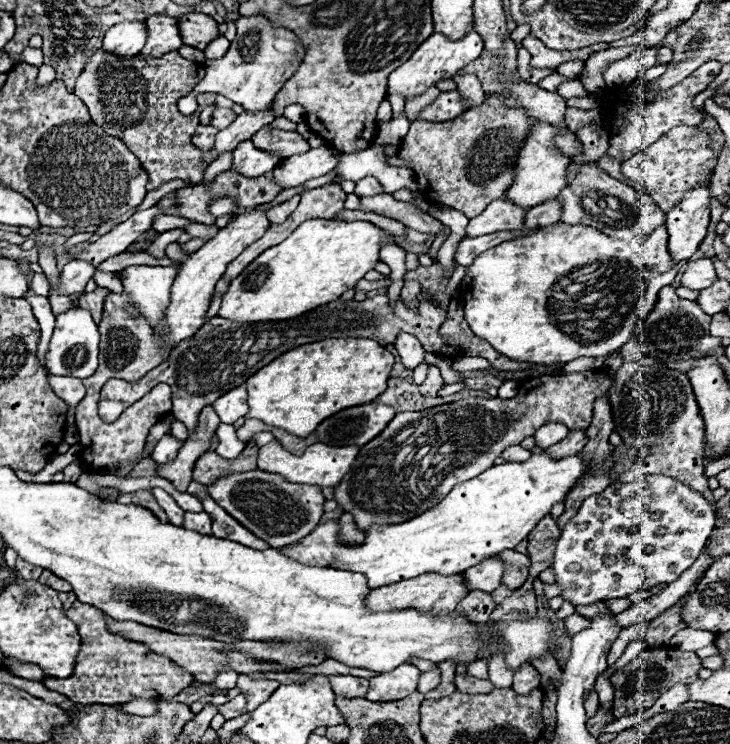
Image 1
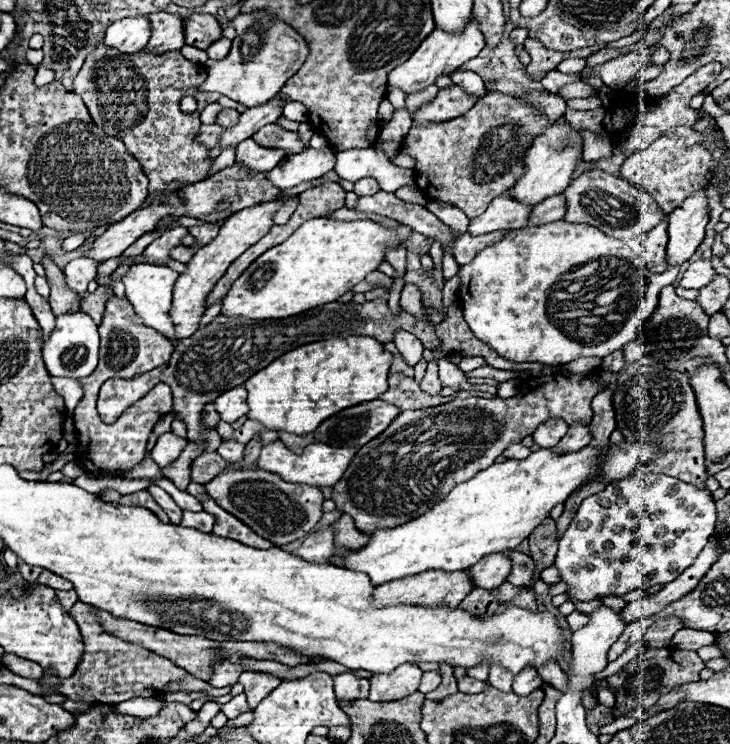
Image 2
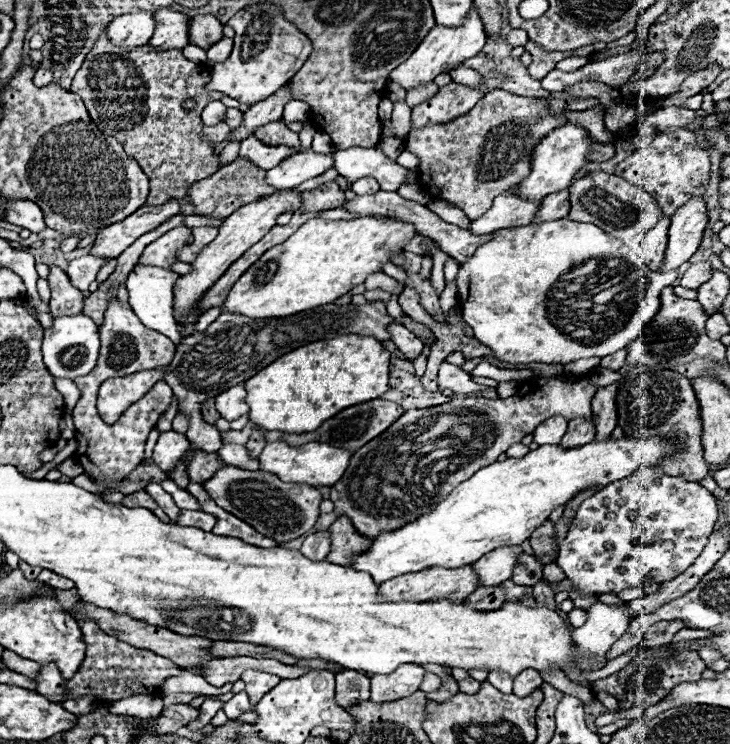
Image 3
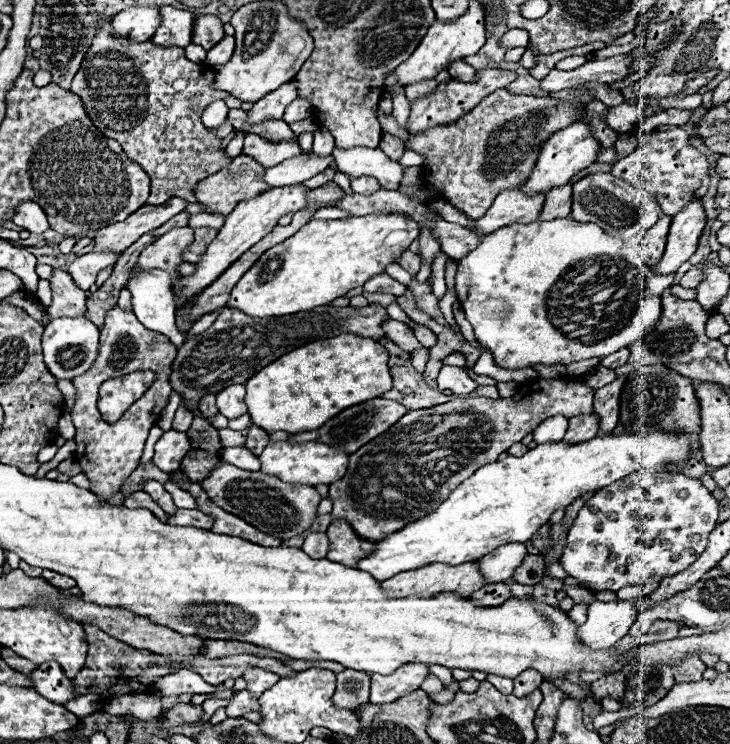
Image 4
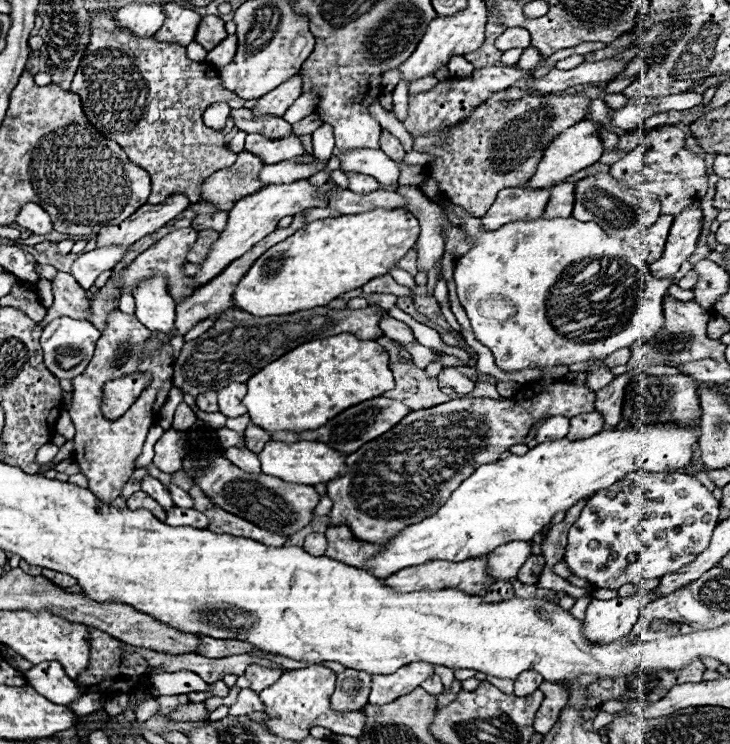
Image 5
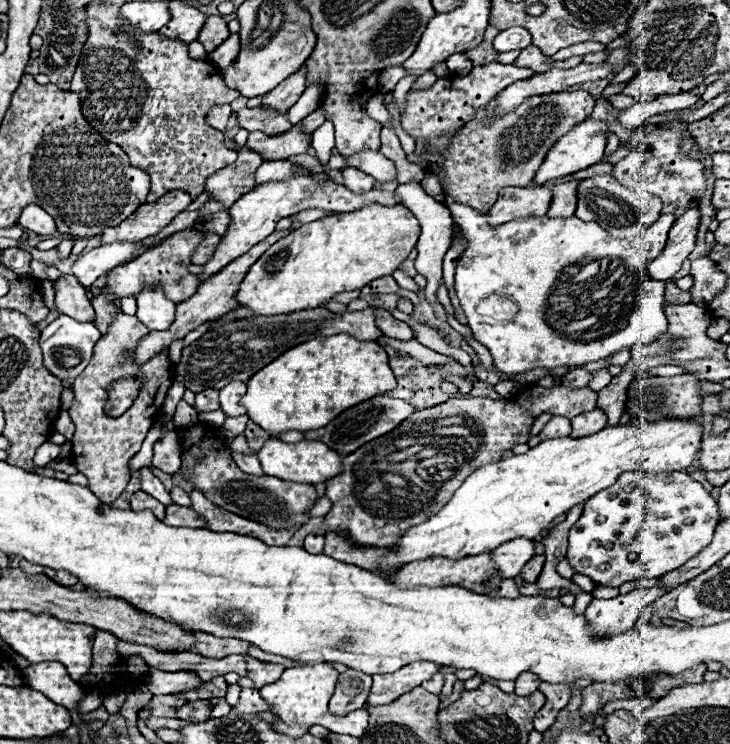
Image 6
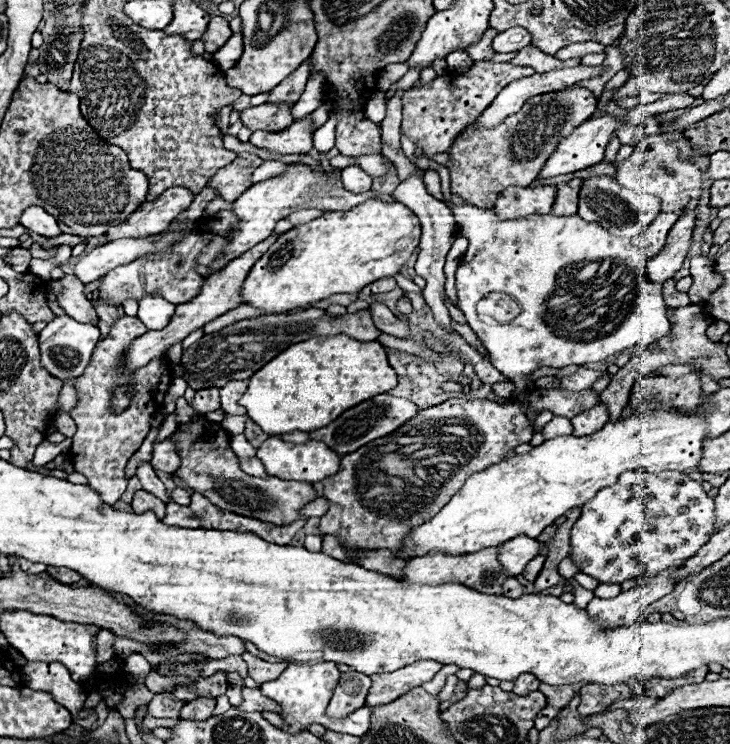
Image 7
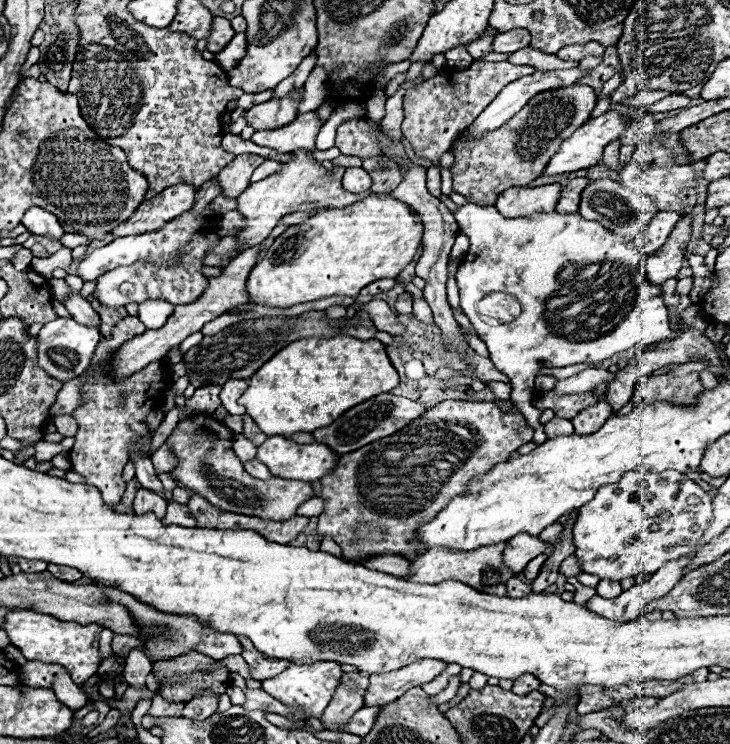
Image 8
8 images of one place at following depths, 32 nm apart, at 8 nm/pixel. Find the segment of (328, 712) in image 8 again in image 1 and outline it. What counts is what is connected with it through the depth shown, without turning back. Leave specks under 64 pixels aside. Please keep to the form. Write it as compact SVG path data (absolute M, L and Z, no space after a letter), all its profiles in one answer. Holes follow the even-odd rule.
M330 676L330 686L334 694L346 696L346 698L364 698L368 692L368 680L356 678L356 676Z

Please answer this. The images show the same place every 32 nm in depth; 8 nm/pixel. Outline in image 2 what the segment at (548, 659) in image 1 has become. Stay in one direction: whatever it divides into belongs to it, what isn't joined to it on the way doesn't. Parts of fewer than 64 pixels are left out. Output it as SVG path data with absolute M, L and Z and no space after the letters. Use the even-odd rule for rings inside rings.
M550 660L548 664L544 664L544 666L540 666L540 668L536 668L538 670L538 674L542 676L542 680L546 680L548 684L552 684L554 688L564 688L566 686L566 676L564 676L564 670L562 670L562 666L560 664L556 664L554 660Z

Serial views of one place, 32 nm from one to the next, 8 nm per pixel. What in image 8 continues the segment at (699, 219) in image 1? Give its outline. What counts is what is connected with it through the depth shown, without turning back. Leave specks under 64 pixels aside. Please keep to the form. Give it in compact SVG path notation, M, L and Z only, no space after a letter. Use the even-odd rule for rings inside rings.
M684 214L674 232L670 232L666 244L654 256L646 258L646 276L652 284L664 284L668 278L674 278L678 274L678 270L682 268L684 250L690 242L690 228L690 214Z

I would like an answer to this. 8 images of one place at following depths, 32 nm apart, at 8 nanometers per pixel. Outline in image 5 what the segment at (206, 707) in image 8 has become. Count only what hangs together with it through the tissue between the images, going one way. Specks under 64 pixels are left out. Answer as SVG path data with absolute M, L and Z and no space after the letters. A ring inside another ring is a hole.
M180 704L176 706L176 710L170 714L170 720L174 722L198 722L206 718L206 710L204 704Z

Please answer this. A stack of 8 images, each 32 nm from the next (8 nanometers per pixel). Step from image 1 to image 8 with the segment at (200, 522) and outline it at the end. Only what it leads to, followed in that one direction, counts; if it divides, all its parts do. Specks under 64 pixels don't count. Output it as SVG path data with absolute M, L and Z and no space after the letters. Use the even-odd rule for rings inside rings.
M168 502L168 512L162 518L164 524L176 524L176 526L198 526L196 520L192 518L192 514L188 512L188 506L184 504L176 504L176 502Z

